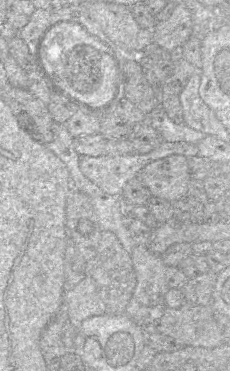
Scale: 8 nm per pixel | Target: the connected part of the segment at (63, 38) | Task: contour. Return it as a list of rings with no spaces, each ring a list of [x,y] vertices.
[[[60,21],[46,30],[46,36],[41,45],[41,58],[45,69],[57,85],[67,91],[70,85],[65,79],[65,66],[72,50],[77,45],[88,45],[109,54],[114,60],[114,51],[120,49],[110,40],[103,42],[86,31],[79,23],[72,21]]]

